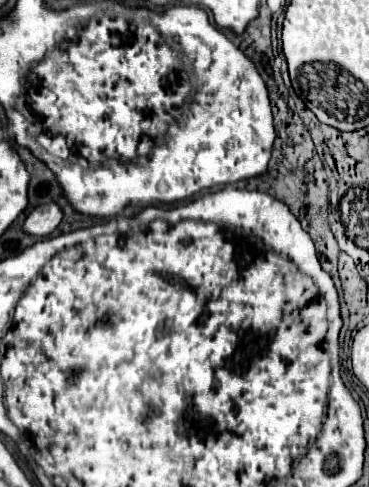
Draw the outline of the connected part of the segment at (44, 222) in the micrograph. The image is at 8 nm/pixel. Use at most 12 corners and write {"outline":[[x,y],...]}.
{"outline":[[58,203],[38,205],[24,221],[24,231],[46,237],[62,221]]}

